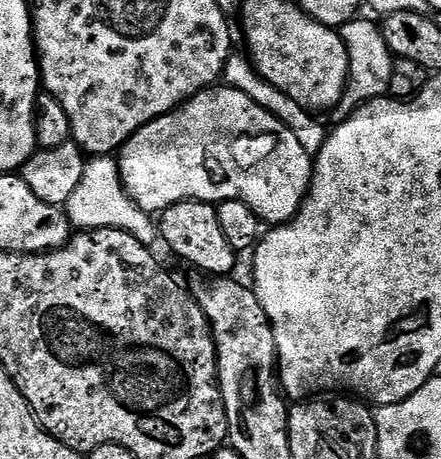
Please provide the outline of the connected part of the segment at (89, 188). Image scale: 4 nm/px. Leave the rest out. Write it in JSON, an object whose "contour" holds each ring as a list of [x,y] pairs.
{"contour":[[[93,156],[83,168],[83,180],[79,180],[79,188],[71,192],[63,207],[70,223],[78,231],[97,230],[100,226],[115,228],[135,236],[144,246],[152,247],[159,238],[159,230],[151,219],[150,211],[140,210],[131,200],[131,196],[123,188],[121,173],[117,167],[117,159],[113,156]]]}

